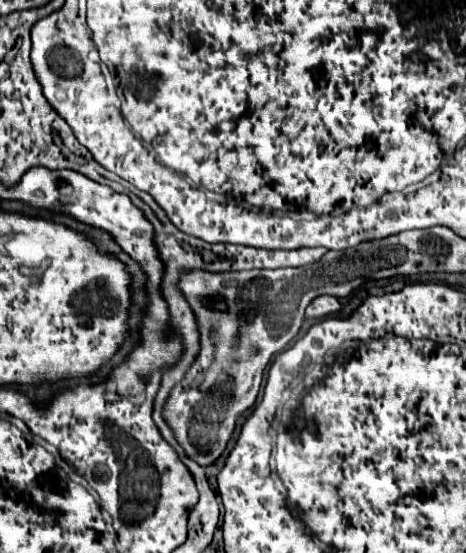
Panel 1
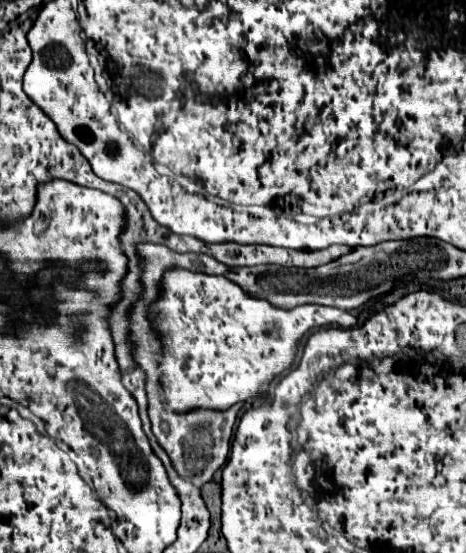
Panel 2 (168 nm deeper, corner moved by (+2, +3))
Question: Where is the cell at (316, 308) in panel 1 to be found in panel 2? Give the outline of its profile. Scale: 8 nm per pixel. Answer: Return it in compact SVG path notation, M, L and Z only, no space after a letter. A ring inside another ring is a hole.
M169 270L161 282L161 298L151 306L155 326L163 340L163 360L161 360L161 382L165 388L167 408L177 412L187 412L191 408L213 408L225 410L237 402L255 398L267 390L267 382L291 366L297 340L311 328L339 324L341 328L355 326L355 316L345 310L303 304L293 310L275 308L265 300L247 296L237 284L223 276L209 276L189 270Z

